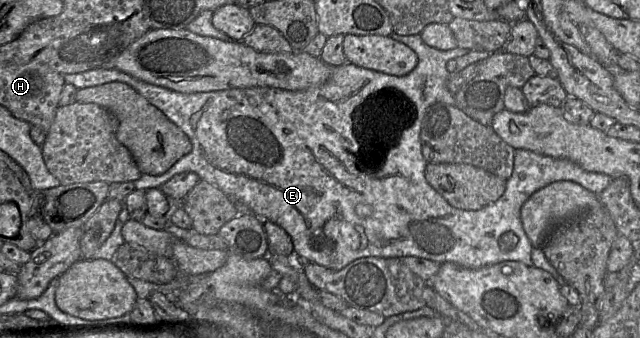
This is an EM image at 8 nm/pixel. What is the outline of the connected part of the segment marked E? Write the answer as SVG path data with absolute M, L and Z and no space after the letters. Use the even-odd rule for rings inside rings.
M393 32L390 36L394 40L410 47L418 56L417 66L407 75L389 75L346 62L344 65L331 67L331 74L326 82L302 91L287 91L273 87L251 87L198 93L180 93L164 87L146 83L130 76L129 74L111 68L95 68L81 73L66 74L63 75L63 77L65 83L74 85L76 89L93 87L114 81L122 82L134 89L149 103L157 107L189 138L192 148L188 154L184 155L168 171L161 175L154 176L142 174L138 180L133 182L135 189L149 190L153 188L160 188L165 182L177 174L183 172L194 172L200 177L201 181L208 182L219 188L236 204L245 208L247 210L246 212L251 212L260 219L271 221L283 228L292 239L294 253L304 263L313 262L328 269L338 271L353 261L365 257L401 258L415 256L435 261L440 264L452 262L459 266L471 269L477 269L504 261L520 261L526 266L533 266L531 258L533 245L524 231L520 218L521 207L524 202L539 189L561 180L578 183L582 187L599 196L599 194L609 185L613 178L603 173L586 171L578 164L568 159L553 158L526 149L515 149L512 174L507 180L504 194L497 201L479 210L462 210L451 206L428 184L425 179L425 168L428 163L422 155L420 131L424 115L431 105L435 103L445 103L454 106L456 104L455 94L452 94L447 87L450 73L446 69L446 64L449 60L461 57L470 51L460 47L456 47L451 50L436 49L428 46L422 40L420 34L399 35Z

